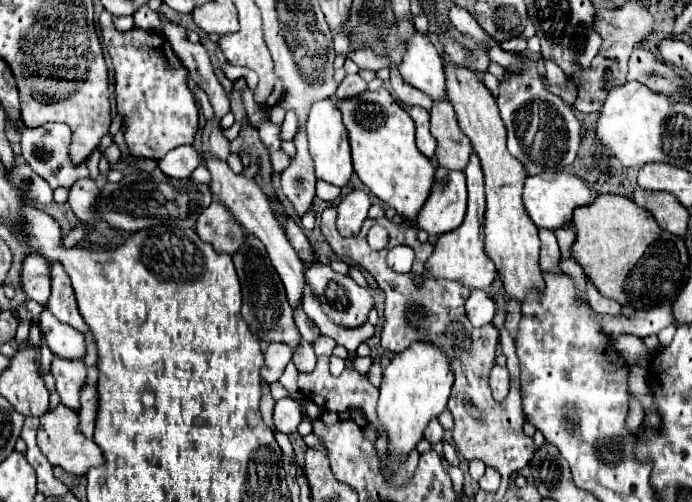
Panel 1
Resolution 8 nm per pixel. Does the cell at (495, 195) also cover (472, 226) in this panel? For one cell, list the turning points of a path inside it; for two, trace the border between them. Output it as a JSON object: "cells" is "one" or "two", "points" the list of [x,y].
{"cells":"two","points":[[473,151],[479,156],[479,161],[482,163],[485,180],[486,211],[483,227],[485,232],[485,249],[486,254],[496,265],[498,280]]}

